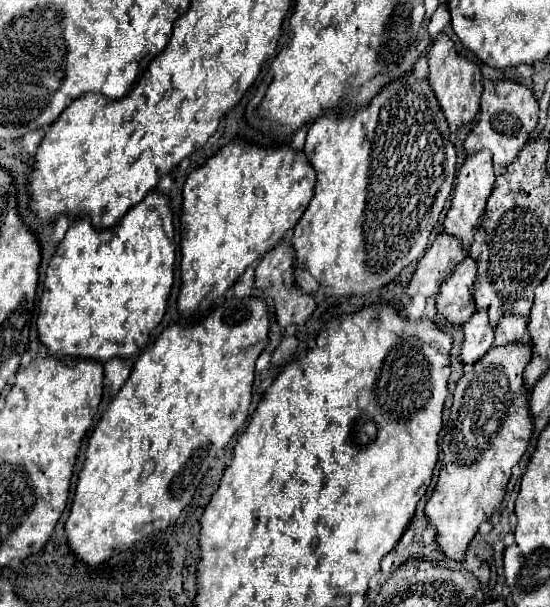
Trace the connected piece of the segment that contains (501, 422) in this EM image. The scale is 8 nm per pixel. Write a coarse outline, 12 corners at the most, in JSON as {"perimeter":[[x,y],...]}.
{"perimeter":[[530,342],[456,384],[426,518],[452,560],[530,442]]}

